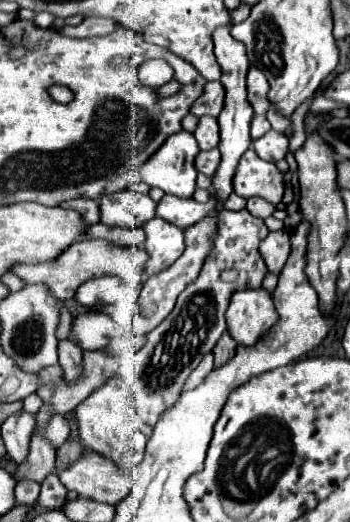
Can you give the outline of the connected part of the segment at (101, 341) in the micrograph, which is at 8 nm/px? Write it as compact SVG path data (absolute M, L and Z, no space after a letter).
M87 310L79 314L69 332L69 340L73 340L83 350L101 350L109 344L113 332L113 320L99 310Z

